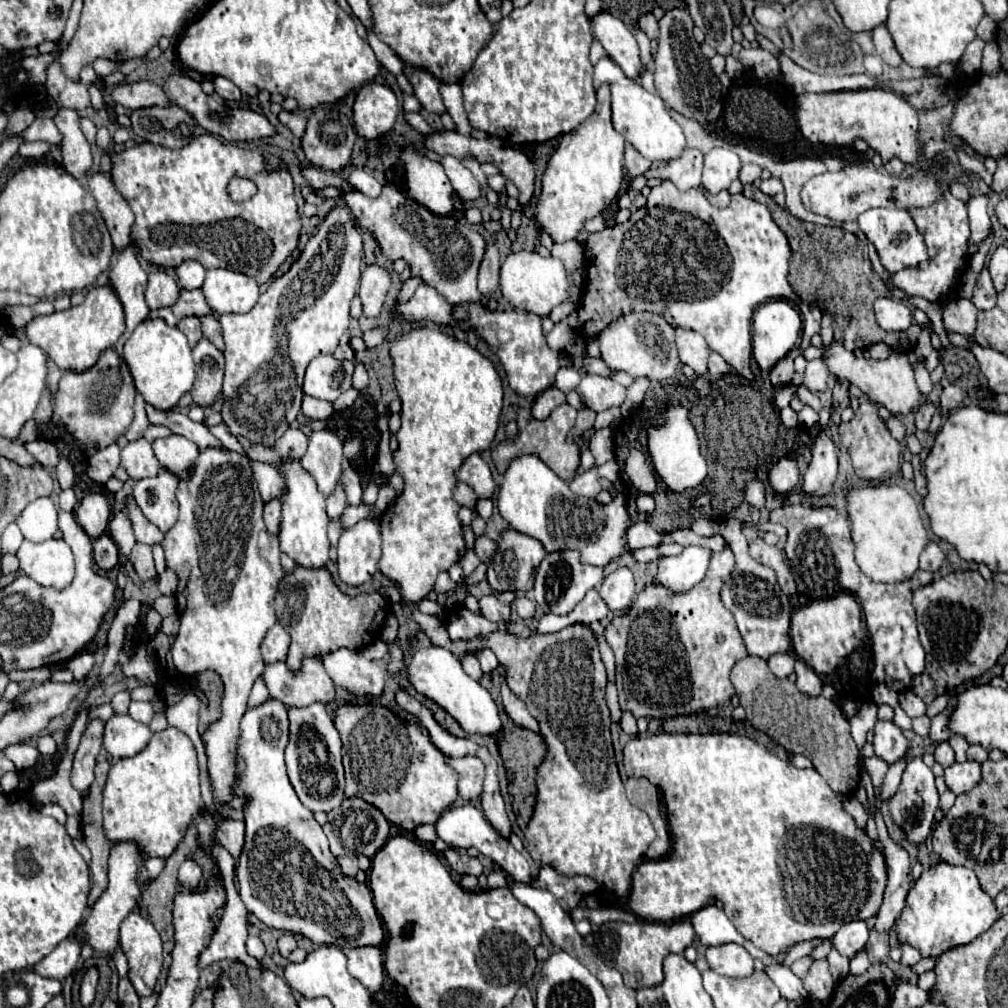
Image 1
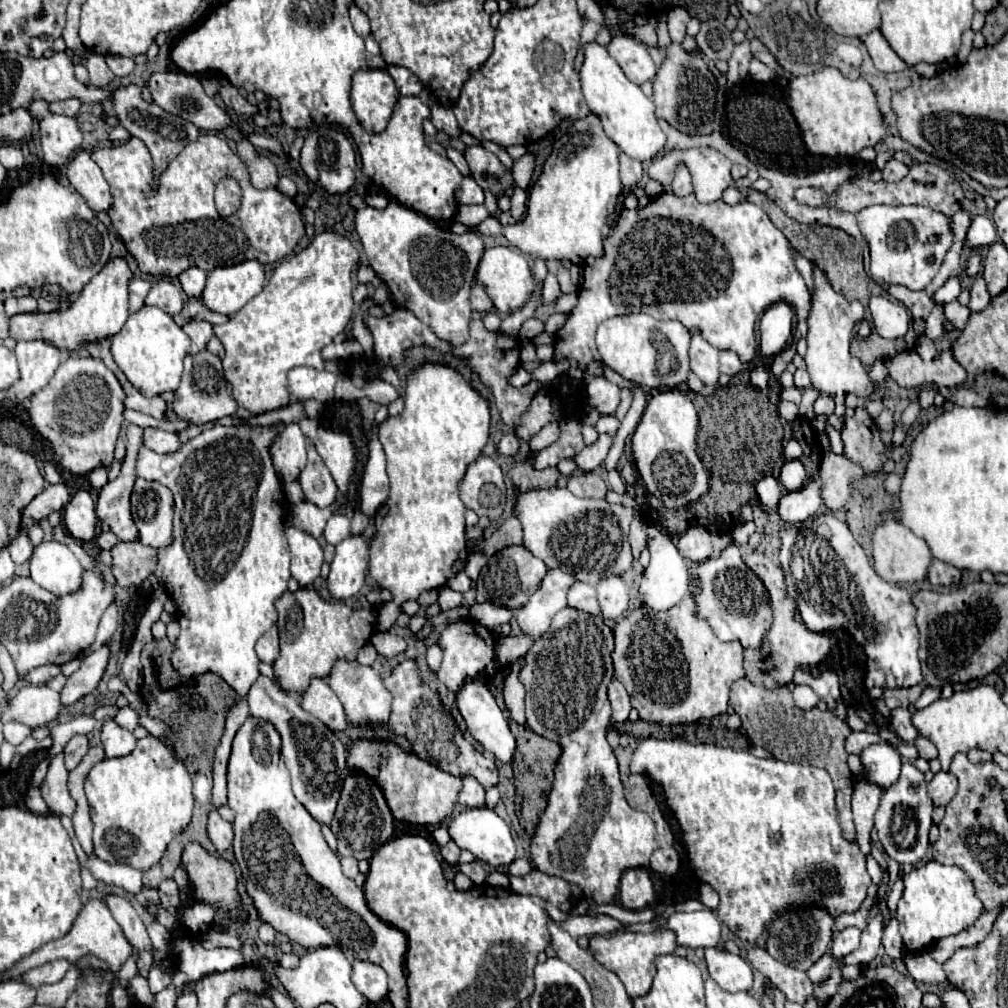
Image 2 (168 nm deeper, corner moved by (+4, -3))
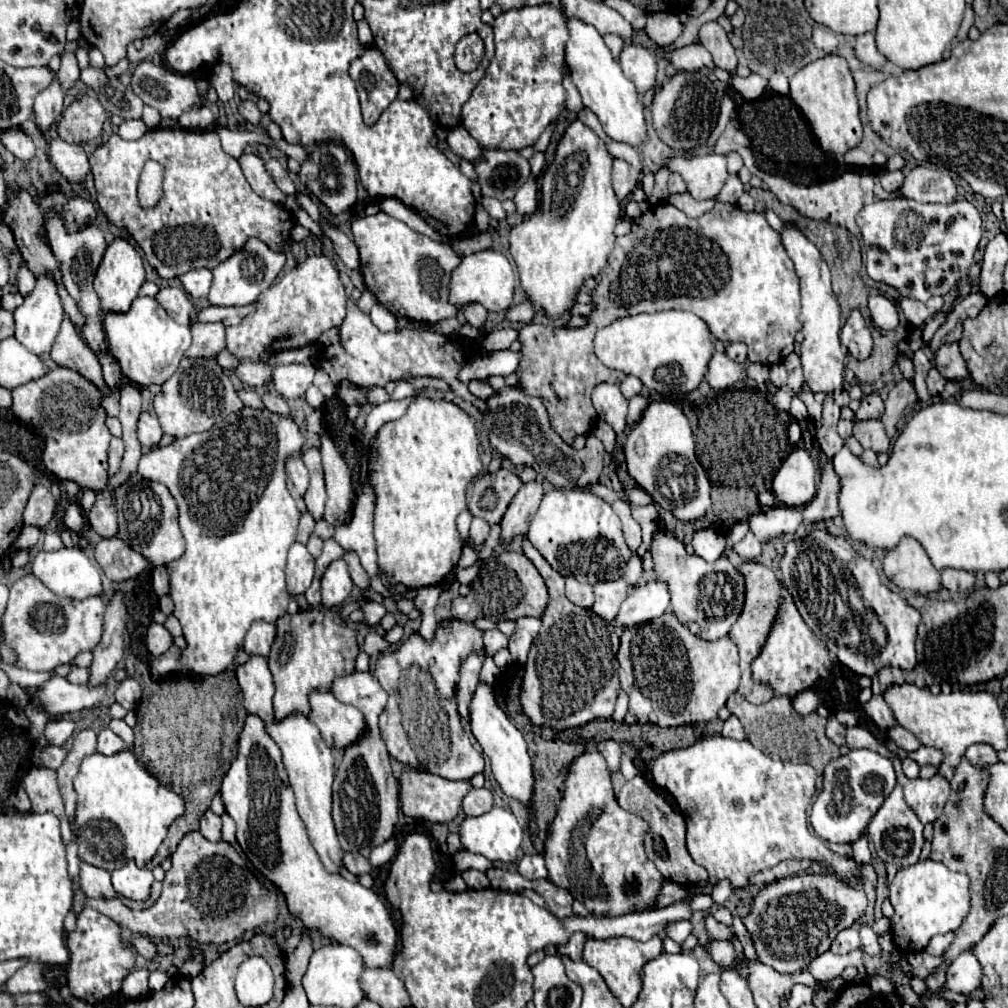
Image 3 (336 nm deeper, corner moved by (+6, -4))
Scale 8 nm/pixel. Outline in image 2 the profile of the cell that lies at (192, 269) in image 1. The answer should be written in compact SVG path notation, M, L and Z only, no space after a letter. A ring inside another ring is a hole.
M187 268L185 272L179 274L179 282L185 290L187 296L191 298L201 298L203 294L203 288L205 288L205 282L207 282L207 272L199 270L199 268Z

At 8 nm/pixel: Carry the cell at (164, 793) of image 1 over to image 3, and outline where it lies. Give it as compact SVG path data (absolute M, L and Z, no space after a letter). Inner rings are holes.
M125 749L111 757L93 753L83 759L75 779L79 795L77 819L73 825L79 855L85 863L115 871L127 861L145 867L167 837L169 825L185 813L185 799L161 785L135 757L133 749Z

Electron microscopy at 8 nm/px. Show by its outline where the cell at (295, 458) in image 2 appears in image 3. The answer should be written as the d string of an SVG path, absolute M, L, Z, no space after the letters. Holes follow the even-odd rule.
M289 457L285 461L285 473L287 473L287 489L295 499L301 499L309 485L307 467L303 465L301 457Z

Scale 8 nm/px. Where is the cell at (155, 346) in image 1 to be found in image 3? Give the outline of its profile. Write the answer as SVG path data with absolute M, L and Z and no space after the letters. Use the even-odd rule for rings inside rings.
M137 297L127 313L105 313L105 331L113 357L129 381L143 387L163 385L179 367L185 351L191 345L187 325L173 321L167 311L153 297Z

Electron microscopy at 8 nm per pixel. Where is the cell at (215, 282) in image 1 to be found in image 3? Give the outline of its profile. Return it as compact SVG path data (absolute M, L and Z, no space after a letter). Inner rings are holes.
M249 239L249 243L231 255L225 263L213 269L213 285L209 291L209 303L217 307L243 307L251 305L261 291L273 285L277 275L285 265L285 255L269 251L269 247L259 239Z

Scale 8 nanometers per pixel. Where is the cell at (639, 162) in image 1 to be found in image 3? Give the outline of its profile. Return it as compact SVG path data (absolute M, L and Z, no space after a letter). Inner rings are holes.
M615 159L613 163L613 189L617 193L619 201L625 201L633 189L639 185L639 171L631 167L623 159Z

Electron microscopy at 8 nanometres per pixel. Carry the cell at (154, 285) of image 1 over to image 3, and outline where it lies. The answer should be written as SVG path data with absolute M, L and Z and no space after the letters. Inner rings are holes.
M163 287L155 295L155 299L169 313L171 319L175 319L177 323L183 323L183 325L191 325L195 307L183 287Z

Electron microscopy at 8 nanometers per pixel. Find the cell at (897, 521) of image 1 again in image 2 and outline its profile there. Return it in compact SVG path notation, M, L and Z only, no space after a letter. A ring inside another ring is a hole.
M893 504L893 508L883 514L883 524L877 526L873 532L873 568L883 580L893 582L893 584L923 582L927 578L927 570L929 570L933 556L923 538L915 536L911 530L907 530L903 524L895 520L893 512L897 508L899 504Z

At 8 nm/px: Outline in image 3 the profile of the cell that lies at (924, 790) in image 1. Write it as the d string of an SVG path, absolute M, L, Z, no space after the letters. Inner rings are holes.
M895 785L895 789L891 791L891 795L883 801L883 805L879 807L879 811L873 815L873 819L869 821L869 827L867 827L867 835L873 841L877 855L885 863L893 863L897 867L909 867L909 865L913 865L913 863L919 861L921 847L925 843L923 823L919 821L919 817L915 815L915 811L905 803L903 787L901 785Z

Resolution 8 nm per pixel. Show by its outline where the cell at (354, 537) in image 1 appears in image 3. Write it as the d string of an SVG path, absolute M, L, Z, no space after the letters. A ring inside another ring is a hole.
M345 559L333 561L321 577L321 595L323 595L321 603L325 607L337 607L351 595L351 589L353 581Z

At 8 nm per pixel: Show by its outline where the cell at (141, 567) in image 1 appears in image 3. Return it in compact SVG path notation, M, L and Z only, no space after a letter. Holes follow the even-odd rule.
M119 537L101 539L95 545L95 559L101 565L107 579L111 579L113 583L133 579L149 567L149 561L141 553L133 551Z

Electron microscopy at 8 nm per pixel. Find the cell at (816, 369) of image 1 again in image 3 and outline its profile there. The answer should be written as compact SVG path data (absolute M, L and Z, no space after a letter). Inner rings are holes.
M795 369L795 371L789 371L789 379L787 379L787 387L793 391L793 393L799 393L801 387L803 387L805 379L803 379L803 369Z

